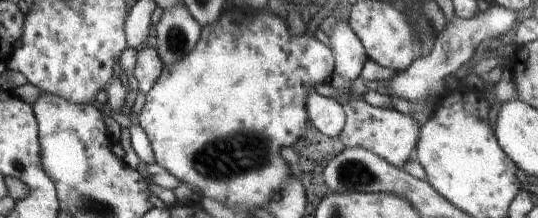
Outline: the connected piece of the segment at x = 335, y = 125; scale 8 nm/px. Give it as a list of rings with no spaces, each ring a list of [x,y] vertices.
[[[316,91],[308,93],[306,102],[310,124],[314,125],[324,136],[338,137],[345,125],[343,105]]]

